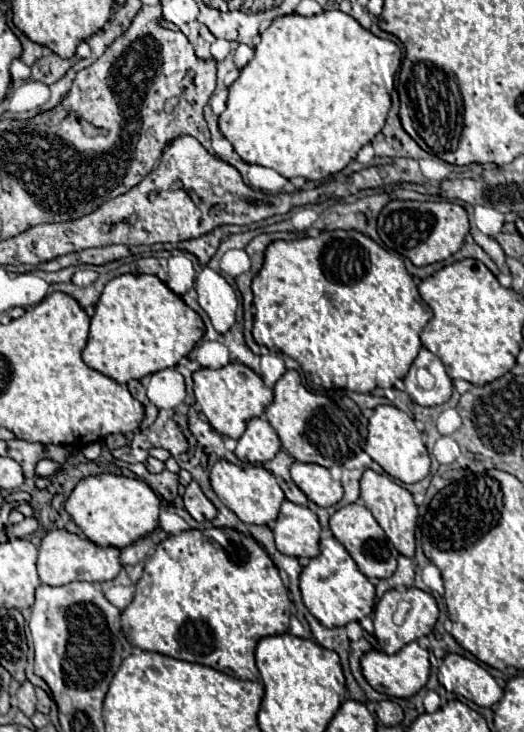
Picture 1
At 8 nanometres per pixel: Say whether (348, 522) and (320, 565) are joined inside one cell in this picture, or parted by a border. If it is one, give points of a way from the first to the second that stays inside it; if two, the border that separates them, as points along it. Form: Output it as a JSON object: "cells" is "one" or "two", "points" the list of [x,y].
{"cells":"two","points":[[331,536],[343,544],[345,550],[349,552],[355,564],[359,567],[359,570],[370,581],[375,582]]}

